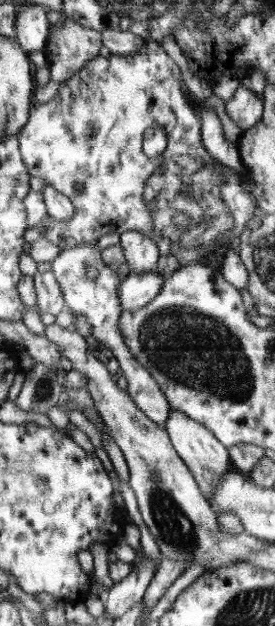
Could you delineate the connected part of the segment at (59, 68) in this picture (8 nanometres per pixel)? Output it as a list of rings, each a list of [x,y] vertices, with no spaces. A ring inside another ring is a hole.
[[[64,18],[55,25],[43,50],[50,69],[51,80],[63,83],[72,75],[86,68],[96,57],[100,57],[103,44],[101,33]]]

